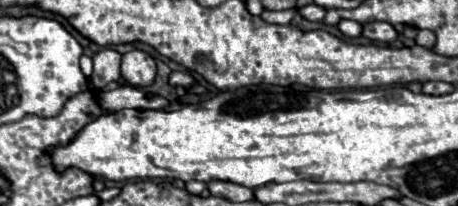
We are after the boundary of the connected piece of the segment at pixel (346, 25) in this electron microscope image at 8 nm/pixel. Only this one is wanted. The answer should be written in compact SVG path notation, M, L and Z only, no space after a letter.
M341 21L337 27L339 27L339 31L343 31L345 37L359 37L363 31L363 25L357 21Z

